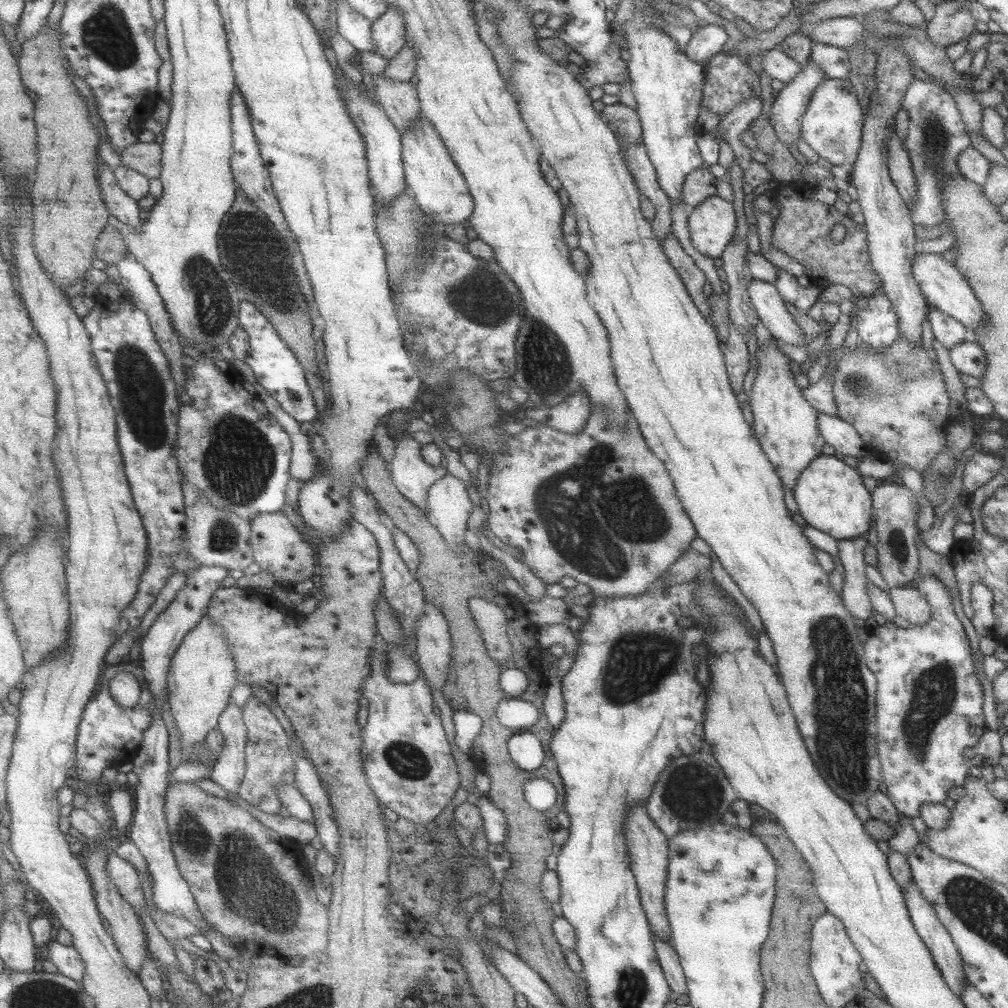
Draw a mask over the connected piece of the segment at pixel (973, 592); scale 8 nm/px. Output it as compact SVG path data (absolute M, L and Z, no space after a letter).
M976 582L970 590L971 608L973 615L970 618L978 637L992 635L993 621L993 592L989 587Z

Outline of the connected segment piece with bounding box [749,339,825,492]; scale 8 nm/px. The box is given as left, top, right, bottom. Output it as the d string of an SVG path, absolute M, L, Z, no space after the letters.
M771 339L768 345L756 350L757 371L749 394L750 409L753 417L752 431L760 444L761 450L774 467L775 474L781 480L782 485L793 491L795 481L801 471L808 466L815 458L821 455L821 446L825 444L823 437L817 430L817 419L815 410L802 396L801 388L795 385L793 373L789 369L789 357L784 355L776 347Z

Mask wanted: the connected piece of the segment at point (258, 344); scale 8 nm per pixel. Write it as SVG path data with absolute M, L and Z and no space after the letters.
M243 299L240 310L240 326L250 336L249 357L246 362L251 366L257 381L266 388L266 391L274 396L280 405L299 422L312 422L319 414L315 396L311 392L311 386L307 382L305 367L297 358L297 355L289 345L280 337L273 323L249 300Z

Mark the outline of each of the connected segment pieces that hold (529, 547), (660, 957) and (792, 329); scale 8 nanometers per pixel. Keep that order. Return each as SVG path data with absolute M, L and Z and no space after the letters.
M593 408L589 415L589 420L585 430L577 434L567 434L561 432L548 424L539 423L539 427L525 427L517 435L517 443L510 442L506 446L505 456L499 457L494 462L490 472L486 500L488 502L490 517L489 527L491 531L507 546L514 546L522 552L523 561L527 566L547 585L559 583L565 576L572 577L577 583L585 584L590 588L590 594L595 597L641 597L652 582L655 582L667 570L667 567L677 558L682 556L682 552L689 552L689 543L696 538L691 520L683 512L677 496L673 482L663 468L663 464L655 458L640 433L640 427L636 418L632 415L628 417L622 426L608 426L607 414L600 408Z
M653 934L653 946L656 958L661 968L665 981L671 990L671 995L676 997L680 994L687 994L685 978L680 966L679 958L671 947L671 940L663 941Z
M752 278L746 286L746 293L758 320L770 332L772 338L787 344L805 344L808 337L787 314L785 301L773 283Z

